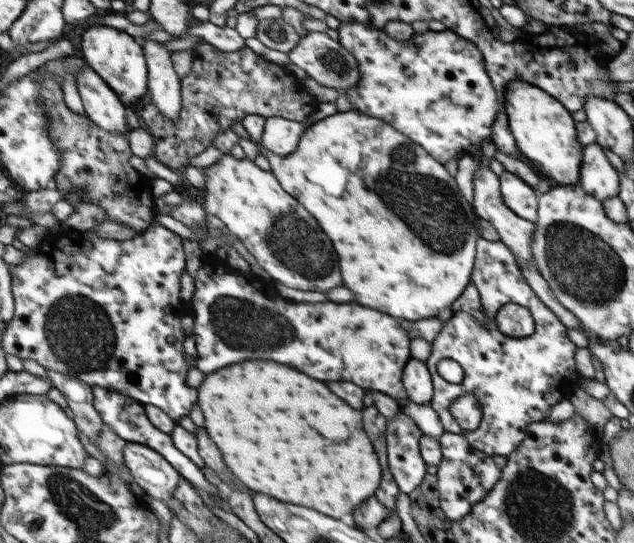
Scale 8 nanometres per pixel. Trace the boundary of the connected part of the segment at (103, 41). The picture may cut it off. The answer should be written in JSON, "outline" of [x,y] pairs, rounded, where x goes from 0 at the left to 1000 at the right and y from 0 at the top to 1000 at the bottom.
{"outline":[[[150,44],[131,63],[129,96],[139,118],[181,164],[202,199],[207,199],[213,188],[219,188],[232,169],[237,169],[233,101],[222,88],[222,81],[216,77],[216,70],[207,63],[175,48]]]}

